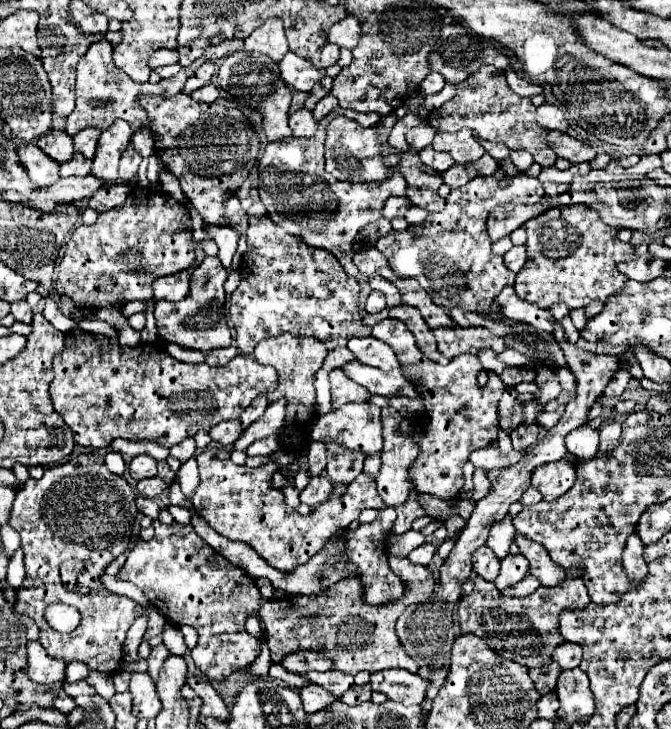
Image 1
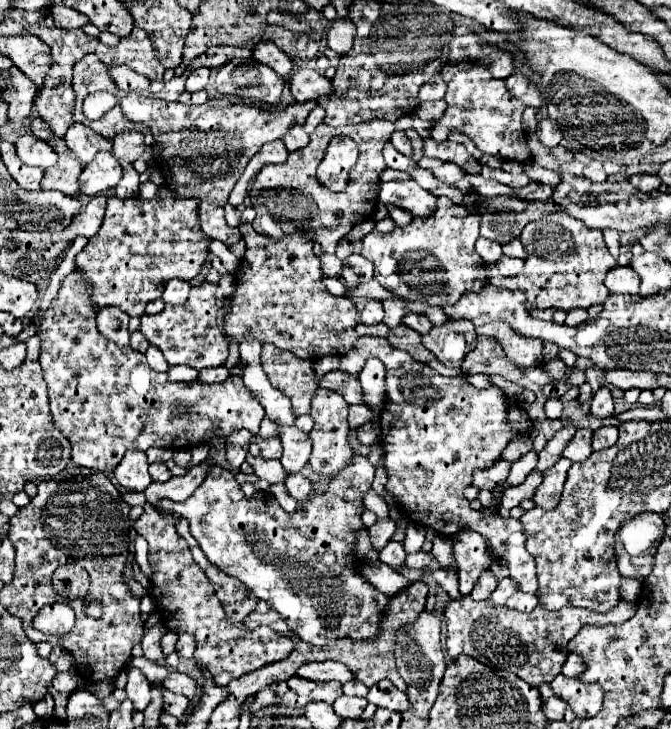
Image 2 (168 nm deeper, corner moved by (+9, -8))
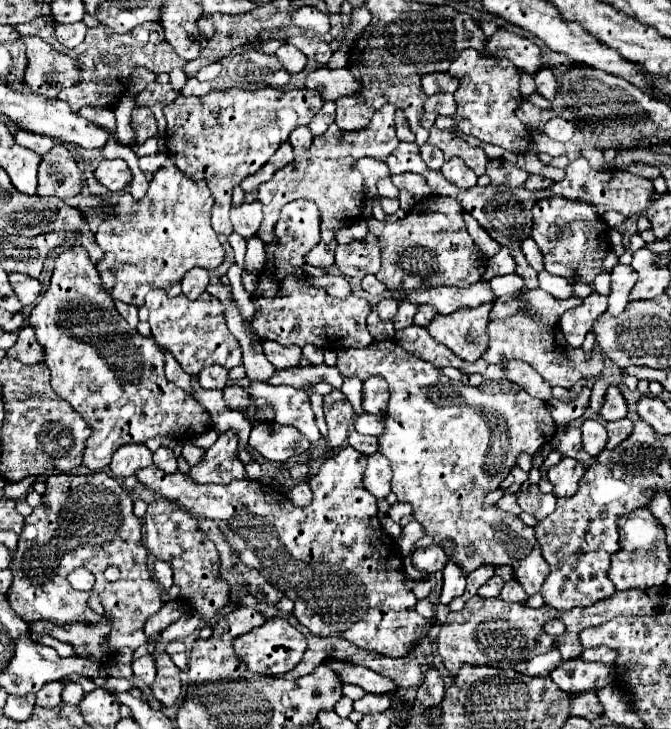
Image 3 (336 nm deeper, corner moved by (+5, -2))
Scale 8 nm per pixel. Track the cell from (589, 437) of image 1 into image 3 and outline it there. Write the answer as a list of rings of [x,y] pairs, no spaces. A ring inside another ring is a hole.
[[[588,418],[582,422],[582,448],[590,454],[590,456],[596,456],[608,442],[608,436],[606,436],[606,430],[604,426],[600,424],[600,420],[594,420],[594,418]]]

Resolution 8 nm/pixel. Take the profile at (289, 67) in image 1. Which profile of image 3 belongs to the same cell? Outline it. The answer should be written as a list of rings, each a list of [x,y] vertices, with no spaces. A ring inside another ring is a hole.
[[[322,66],[322,68],[308,72],[306,88],[320,92],[322,100],[338,100],[340,96],[358,94],[362,84],[350,74],[348,68],[330,70],[330,68]]]

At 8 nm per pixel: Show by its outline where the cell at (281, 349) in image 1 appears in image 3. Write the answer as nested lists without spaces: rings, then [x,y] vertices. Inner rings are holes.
[[[264,340],[262,342],[262,348],[264,348],[264,354],[266,358],[272,362],[274,368],[278,370],[286,370],[286,368],[294,368],[300,364],[300,358],[302,358],[302,350],[300,348],[286,348],[282,344],[274,344],[270,340]]]

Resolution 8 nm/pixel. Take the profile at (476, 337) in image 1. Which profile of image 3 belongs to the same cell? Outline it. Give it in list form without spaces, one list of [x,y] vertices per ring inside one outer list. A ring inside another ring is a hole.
[[[482,304],[478,308],[456,310],[448,316],[438,314],[426,330],[436,342],[446,344],[458,358],[476,362],[488,346],[486,324],[490,308],[492,304]]]

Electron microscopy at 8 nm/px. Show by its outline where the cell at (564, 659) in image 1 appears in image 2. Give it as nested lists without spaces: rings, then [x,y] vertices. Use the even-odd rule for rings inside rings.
[[[570,654],[568,660],[566,660],[566,664],[562,666],[562,674],[568,676],[568,678],[580,676],[584,670],[586,670],[586,664],[584,664],[584,660],[578,654]]]

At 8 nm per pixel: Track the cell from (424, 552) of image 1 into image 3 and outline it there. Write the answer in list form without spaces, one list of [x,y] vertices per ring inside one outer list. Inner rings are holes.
[[[438,544],[430,548],[416,548],[412,552],[412,564],[422,572],[438,572],[446,564],[446,552]]]

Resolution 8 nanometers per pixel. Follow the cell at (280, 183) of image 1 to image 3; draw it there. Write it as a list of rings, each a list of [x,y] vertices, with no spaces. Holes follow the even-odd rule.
[[[384,104],[382,110],[374,112],[370,124],[358,132],[340,132],[340,136],[335,131],[335,124],[332,123],[326,134],[314,138],[314,143],[307,150],[306,158],[296,157],[294,162],[286,164],[286,168],[280,168],[280,172],[274,172],[274,176],[258,186],[258,200],[264,204],[264,228],[258,230],[258,236],[264,242],[276,242],[275,225],[279,220],[280,208],[292,200],[304,198],[312,200],[320,208],[320,218],[322,218],[322,238],[318,242],[318,248],[310,252],[306,262],[310,266],[320,266],[320,268],[330,268],[334,266],[334,250],[338,242],[334,240],[338,228],[348,226],[352,220],[360,218],[364,210],[364,178],[358,170],[352,166],[362,160],[362,158],[374,158],[374,160],[386,160],[394,148],[398,146],[396,142],[396,132],[394,132],[394,106]]]

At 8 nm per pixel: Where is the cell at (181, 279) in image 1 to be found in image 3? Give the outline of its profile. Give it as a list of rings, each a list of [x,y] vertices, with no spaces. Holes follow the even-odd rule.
[[[192,268],[190,272],[186,272],[186,276],[184,276],[182,282],[180,282],[180,284],[182,284],[182,294],[184,294],[186,298],[194,300],[194,298],[198,298],[198,296],[206,290],[208,282],[210,282],[208,270]]]

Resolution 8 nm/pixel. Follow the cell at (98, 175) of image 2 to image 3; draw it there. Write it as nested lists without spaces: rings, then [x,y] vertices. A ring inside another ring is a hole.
[[[102,160],[94,170],[94,176],[100,184],[104,184],[110,192],[122,192],[126,184],[132,180],[132,174],[124,160]]]

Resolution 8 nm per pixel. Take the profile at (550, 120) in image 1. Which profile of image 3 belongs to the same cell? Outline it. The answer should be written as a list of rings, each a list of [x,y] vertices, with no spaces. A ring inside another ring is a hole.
[[[556,116],[556,118],[550,118],[546,124],[544,124],[544,134],[550,138],[550,140],[558,140],[558,142],[568,142],[574,134],[574,124]]]

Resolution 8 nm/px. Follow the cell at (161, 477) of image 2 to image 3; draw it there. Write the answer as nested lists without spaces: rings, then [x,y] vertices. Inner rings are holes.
[[[164,446],[158,448],[154,452],[154,464],[158,468],[162,468],[164,472],[170,472],[170,474],[176,472],[176,458],[174,458],[174,454],[172,454],[170,448],[164,448]]]

